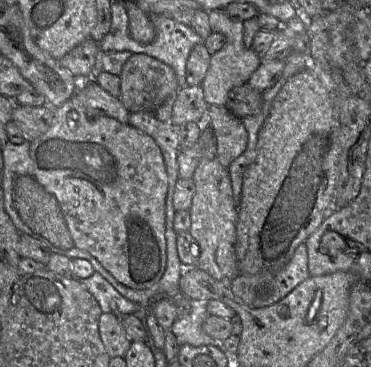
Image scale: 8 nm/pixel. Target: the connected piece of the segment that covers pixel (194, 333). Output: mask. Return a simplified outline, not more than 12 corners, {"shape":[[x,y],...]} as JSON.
{"shape":[[190,300],[190,313],[171,327],[179,346],[215,342],[202,330],[207,300]]}

